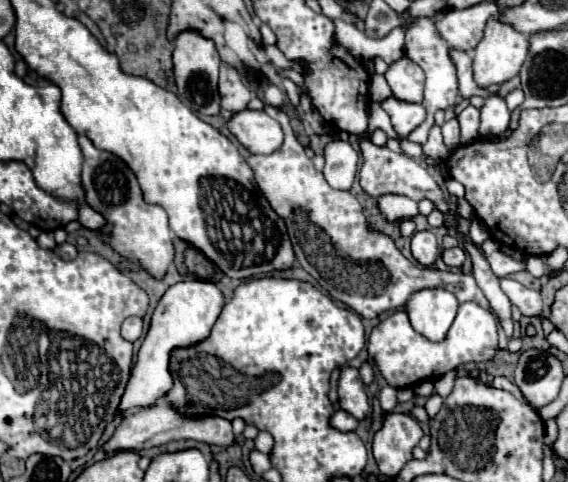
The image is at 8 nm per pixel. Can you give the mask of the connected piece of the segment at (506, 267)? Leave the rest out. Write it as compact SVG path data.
M488 238L480 248L482 248L482 252L484 252L484 256L486 256L492 272L494 272L498 278L504 278L504 276L508 276L508 274L512 274L512 272L518 272L518 270L526 268L524 262L516 262L516 260L508 258L506 254L502 254L500 248L498 248L498 242L496 242L494 238Z

